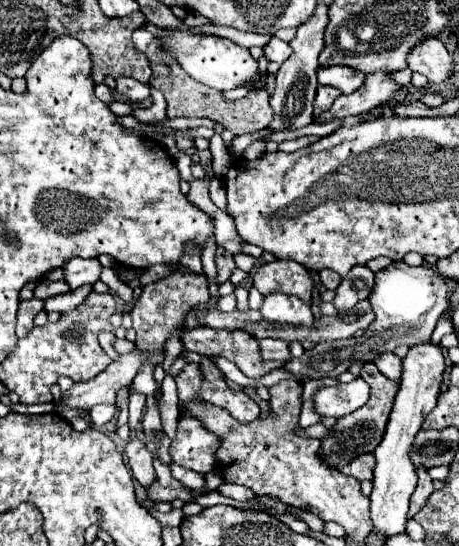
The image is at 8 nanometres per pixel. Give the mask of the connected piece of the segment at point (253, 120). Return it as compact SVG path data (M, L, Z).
M136 29L132 35L134 47L144 53L150 61L152 67L152 77L150 77L150 87L158 89L164 93L166 103L168 103L168 117L210 117L212 121L220 123L234 135L244 135L244 133L254 133L260 129L266 129L268 123L272 123L272 107L270 107L270 93L268 91L248 91L246 97L236 99L236 101L226 101L224 95L212 87L206 87L192 77L188 77L172 59L168 53L164 53L156 41L156 37L144 29Z

